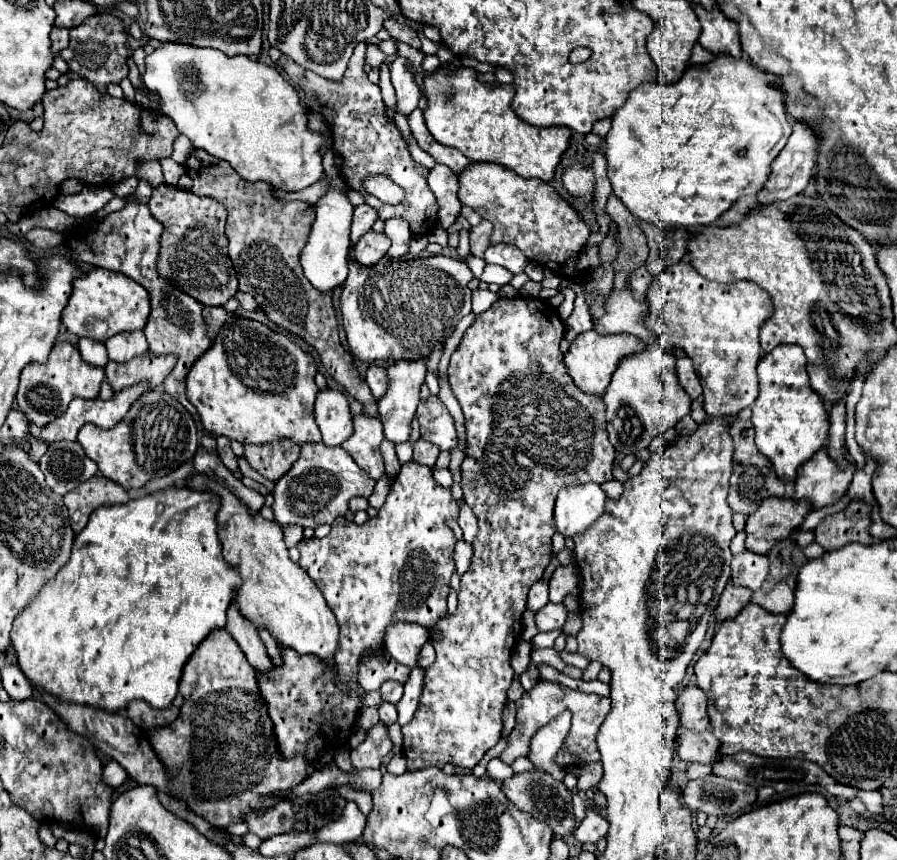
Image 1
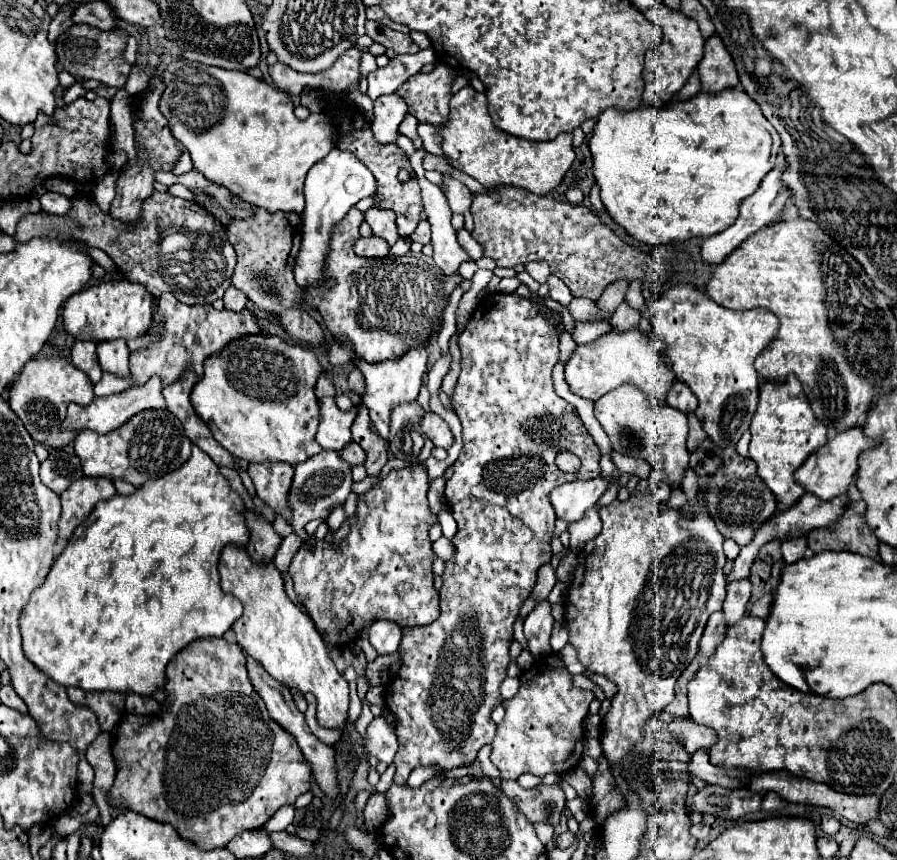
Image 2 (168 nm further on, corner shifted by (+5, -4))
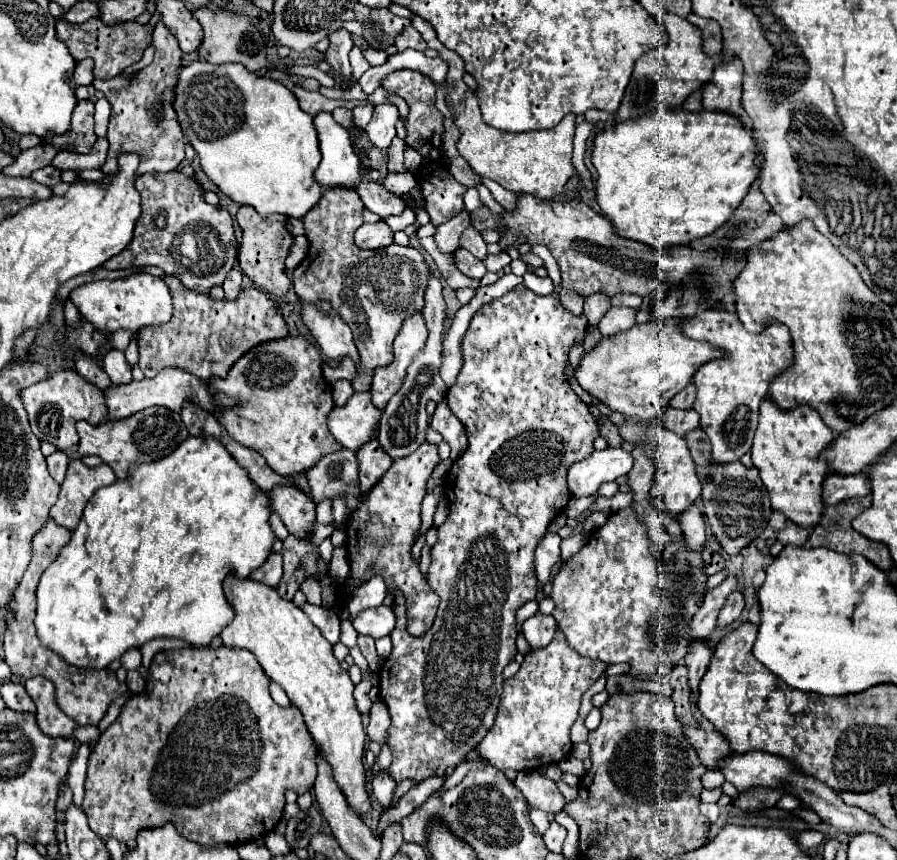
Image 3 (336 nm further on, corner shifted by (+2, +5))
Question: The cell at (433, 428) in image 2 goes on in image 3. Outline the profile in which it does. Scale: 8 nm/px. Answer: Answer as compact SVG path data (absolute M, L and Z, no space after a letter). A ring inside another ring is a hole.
M440 402L440 404L436 406L434 416L430 418L430 428L436 430L436 432L440 432L442 438L450 444L450 448L452 448L450 458L454 458L454 460L456 460L456 458L464 452L464 448L468 446L468 444L464 444L466 438L464 438L464 426L462 426L462 422L452 414L452 410L448 408L446 402Z

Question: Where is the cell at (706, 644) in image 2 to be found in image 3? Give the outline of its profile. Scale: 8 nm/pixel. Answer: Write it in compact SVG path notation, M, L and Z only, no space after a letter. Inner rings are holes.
M698 640L692 644L688 656L684 658L684 664L688 666L688 678L690 678L690 688L696 696L698 692L698 684L710 664L710 658L712 658L712 648L708 646L708 640Z

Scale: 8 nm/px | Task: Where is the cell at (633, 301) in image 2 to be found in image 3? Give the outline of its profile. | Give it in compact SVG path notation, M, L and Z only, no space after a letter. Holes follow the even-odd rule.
M616 294L612 298L612 306L630 306L634 310L638 310L642 304L642 298L636 294Z

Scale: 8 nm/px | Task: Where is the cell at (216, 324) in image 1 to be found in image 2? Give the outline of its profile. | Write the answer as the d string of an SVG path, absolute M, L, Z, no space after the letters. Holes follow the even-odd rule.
M165 293L157 299L159 315L163 315L163 321L159 323L161 337L147 345L145 349L131 353L131 379L135 385L143 385L149 377L159 375L163 385L171 385L179 379L183 379L185 371L191 367L199 377L203 375L203 363L207 357L221 353L233 337L245 337L249 333L261 333L261 327L255 319L255 315L249 309L243 309L239 313L235 311L217 311L211 305L183 305L173 295Z

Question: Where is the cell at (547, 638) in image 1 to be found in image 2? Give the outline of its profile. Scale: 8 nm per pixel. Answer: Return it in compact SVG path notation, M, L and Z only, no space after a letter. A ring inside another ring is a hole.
M561 623L553 625L553 633L551 633L551 649L555 653L559 653L563 647L567 645L567 629Z

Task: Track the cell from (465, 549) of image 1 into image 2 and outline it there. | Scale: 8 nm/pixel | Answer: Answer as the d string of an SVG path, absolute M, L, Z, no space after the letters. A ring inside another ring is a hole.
M439 537L439 539L433 543L433 551L435 551L435 555L439 555L443 561L451 559L451 555L453 555L451 539L447 539L447 537Z

